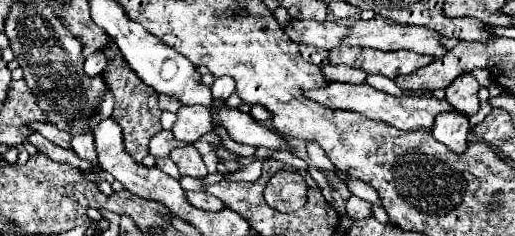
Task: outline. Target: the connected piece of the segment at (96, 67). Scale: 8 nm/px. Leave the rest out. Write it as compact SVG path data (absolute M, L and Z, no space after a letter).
M98 51L98 53L94 53L92 57L86 57L86 63L84 63L84 73L86 75L100 75L102 73L102 69L106 67L106 55L102 53L102 51Z

